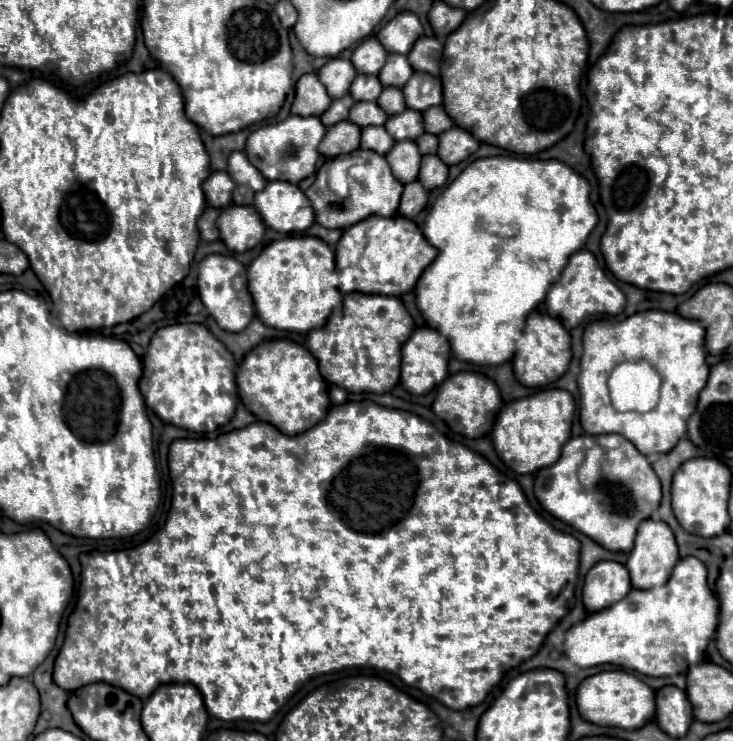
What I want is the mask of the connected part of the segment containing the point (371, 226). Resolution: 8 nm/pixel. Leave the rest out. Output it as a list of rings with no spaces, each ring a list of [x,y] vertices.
[[[369,216],[351,228],[347,228],[341,240],[335,246],[335,264],[339,274],[339,290],[341,292],[365,292],[365,294],[385,294],[385,296],[401,296],[411,292],[421,272],[435,260],[437,250],[425,240],[421,230],[413,220],[405,220],[403,216]]]

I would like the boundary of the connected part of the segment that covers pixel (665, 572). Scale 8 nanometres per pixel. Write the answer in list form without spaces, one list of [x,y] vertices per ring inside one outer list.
[[[655,518],[643,520],[637,528],[637,536],[635,536],[635,546],[629,552],[629,560],[627,560],[627,570],[631,576],[631,584],[637,590],[649,590],[655,586],[661,586],[669,580],[673,566],[677,564],[679,554],[677,554],[677,542],[675,536],[671,532],[671,528]]]

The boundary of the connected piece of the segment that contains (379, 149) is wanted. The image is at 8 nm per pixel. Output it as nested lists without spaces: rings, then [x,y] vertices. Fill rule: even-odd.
[[[365,128],[361,132],[361,148],[363,150],[373,150],[381,156],[385,156],[389,152],[389,148],[393,148],[395,140],[385,132],[385,128]]]

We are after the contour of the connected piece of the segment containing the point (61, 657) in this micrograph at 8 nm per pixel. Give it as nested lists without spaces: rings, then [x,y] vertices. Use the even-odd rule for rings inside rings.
[[[363,400],[363,402],[345,402],[345,404],[332,406],[326,417],[321,420],[321,424],[313,426],[309,432],[303,432],[301,436],[285,436],[281,432],[277,432],[277,428],[273,428],[271,424],[265,422],[253,422],[247,428],[241,430],[233,430],[226,434],[221,434],[214,439],[177,439],[174,440],[169,448],[168,453],[169,474],[171,474],[171,484],[173,484],[173,500],[171,500],[171,510],[169,516],[153,516],[153,520],[149,522],[149,528],[143,528],[141,532],[133,534],[129,538],[129,548],[131,550],[116,551],[116,552],[91,552],[81,554],[81,586],[79,586],[79,598],[77,598],[77,606],[73,610],[73,614],[69,616],[69,626],[67,626],[67,636],[65,642],[55,658],[55,672],[53,672],[53,682],[67,690],[73,692],[85,684],[93,684],[93,682],[105,682],[105,684],[113,684],[141,700],[147,700],[155,690],[157,684],[169,684],[169,682],[177,682],[177,684],[193,684],[205,702],[205,708],[211,716],[219,718],[219,720],[253,720],[253,722],[267,722],[273,718],[273,714],[295,694],[295,690],[309,678],[319,676],[319,674],[329,674],[329,672],[339,672],[343,668],[353,668],[353,666],[373,666],[373,668],[381,668],[381,670],[389,670],[393,674],[401,672],[401,680],[407,686],[413,686],[417,690],[421,690],[423,694],[437,698],[441,704],[453,708],[453,710],[465,710],[471,706],[477,706],[485,700],[485,696],[489,694],[489,690],[493,686],[497,686],[501,682],[501,674],[509,668],[519,666],[521,662],[533,658],[539,650],[539,646],[543,644],[543,640],[547,638],[547,634],[555,628],[555,624],[571,610],[573,606],[573,590],[575,590],[575,582],[577,582],[577,570],[579,570],[579,550],[581,544],[577,538],[563,534],[559,530],[555,530],[547,520],[543,520],[527,502],[521,486],[503,476],[497,468],[493,468],[481,454],[469,450],[467,446],[459,444],[459,442],[451,442],[447,436],[443,436],[431,422],[419,418],[417,414],[405,412],[405,410],[395,410],[395,408],[385,408],[379,406],[371,400]]]

